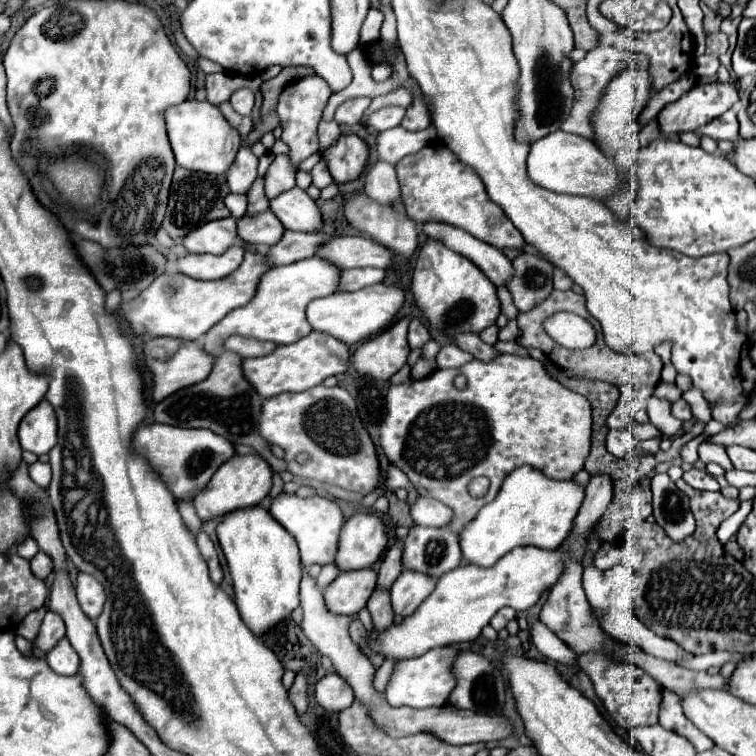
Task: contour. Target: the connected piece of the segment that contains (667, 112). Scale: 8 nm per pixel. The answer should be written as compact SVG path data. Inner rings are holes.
M731 79L727 83L713 81L713 83L699 83L691 87L681 99L669 103L661 113L659 113L659 125L663 133L685 133L685 131L695 131L709 123L711 119L717 119L725 111L729 111L737 101L739 101L739 89L741 89L743 79Z

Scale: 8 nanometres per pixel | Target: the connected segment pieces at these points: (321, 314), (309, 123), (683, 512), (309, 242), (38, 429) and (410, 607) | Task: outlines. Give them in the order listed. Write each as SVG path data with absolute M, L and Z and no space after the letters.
M379 283L353 293L335 293L329 297L313 299L307 307L307 319L315 331L325 331L347 345L355 345L393 325L399 309L403 307L403 301L405 301L403 289Z
M309 75L303 79L297 79L289 85L285 85L285 91L281 91L281 99L277 103L277 117L281 123L281 141L289 145L291 149L291 163L297 169L297 165L309 157L311 153L319 151L319 141L317 141L317 125L321 121L323 109L331 97L331 87L321 79L319 75Z
M659 473L651 483L653 491L653 517L665 529L671 541L683 541L695 531L695 519L689 509L689 497L669 479Z
M285 231L281 241L275 243L267 251L267 261L271 265L289 265L307 257L317 255L317 247L325 243L329 235L317 231L317 233L295 233L295 231Z
M43 399L33 407L19 425L19 441L23 451L35 455L49 453L57 443L57 419L53 407Z
M403 571L391 587L393 613L399 617L409 617L413 611L433 593L435 581L429 575L417 571Z

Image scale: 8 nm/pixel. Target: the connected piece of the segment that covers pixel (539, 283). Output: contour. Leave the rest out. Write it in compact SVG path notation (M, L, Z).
M521 253L513 261L513 277L505 283L519 313L543 303L553 291L553 267L533 255Z

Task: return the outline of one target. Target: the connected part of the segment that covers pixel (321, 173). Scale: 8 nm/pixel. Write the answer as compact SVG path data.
M319 161L319 163L313 167L311 177L313 177L313 185L315 185L315 187L319 187L319 189L325 189L327 185L331 185L331 183L333 183L333 177L329 175L327 165L325 165L323 161Z

